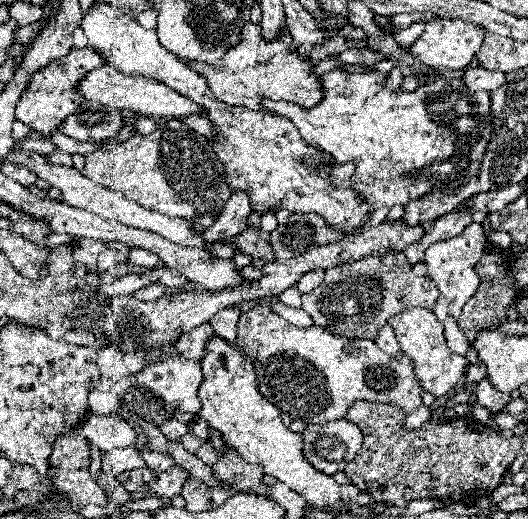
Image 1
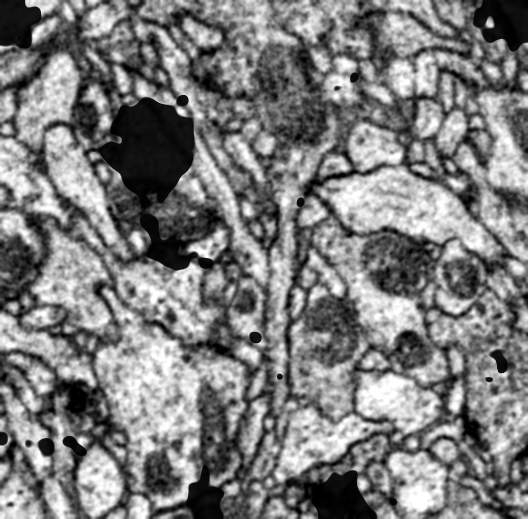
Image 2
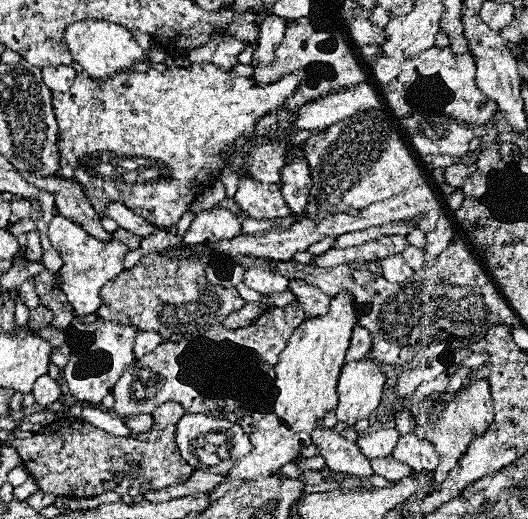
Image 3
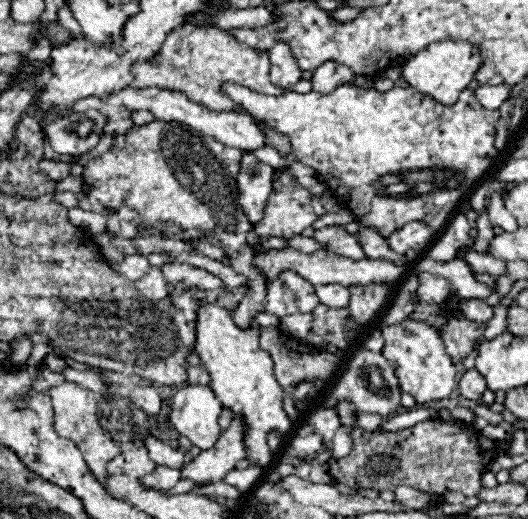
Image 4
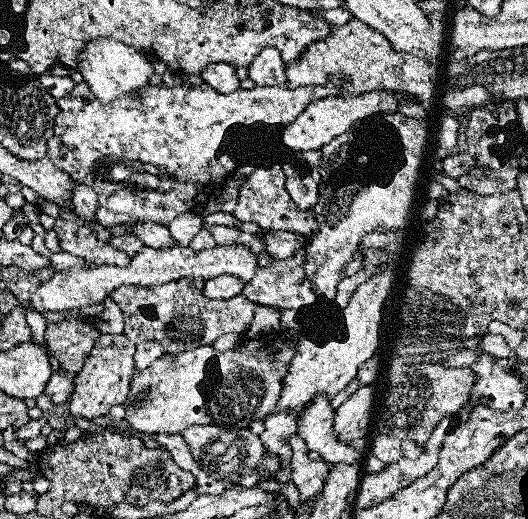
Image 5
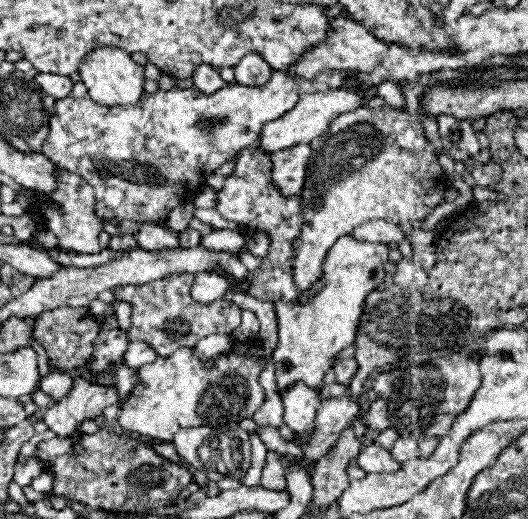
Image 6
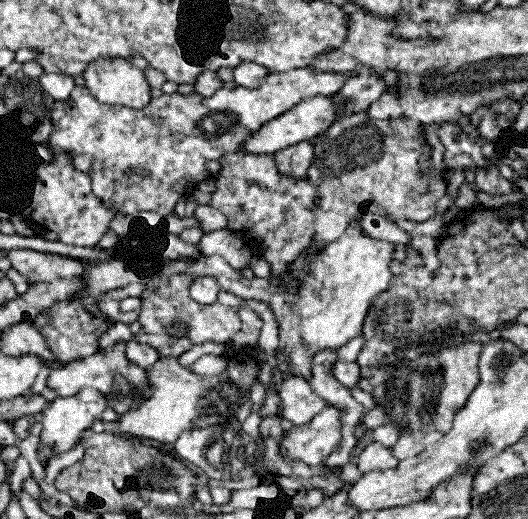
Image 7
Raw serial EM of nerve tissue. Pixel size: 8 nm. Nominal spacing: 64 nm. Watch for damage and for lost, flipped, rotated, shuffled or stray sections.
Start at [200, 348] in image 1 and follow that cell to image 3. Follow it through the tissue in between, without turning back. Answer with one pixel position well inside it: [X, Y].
[360, 343]

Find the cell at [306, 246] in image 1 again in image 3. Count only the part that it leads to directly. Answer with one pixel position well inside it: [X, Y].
[215, 225]

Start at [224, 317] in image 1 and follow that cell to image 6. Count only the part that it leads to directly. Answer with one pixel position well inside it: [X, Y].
[373, 165]

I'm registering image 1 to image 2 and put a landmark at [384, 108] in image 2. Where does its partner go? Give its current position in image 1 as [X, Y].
[142, 410]

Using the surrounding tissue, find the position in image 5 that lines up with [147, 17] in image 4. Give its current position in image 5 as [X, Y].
[402, 17]

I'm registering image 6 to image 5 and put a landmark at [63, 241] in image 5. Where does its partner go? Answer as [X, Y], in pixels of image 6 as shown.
[56, 240]

